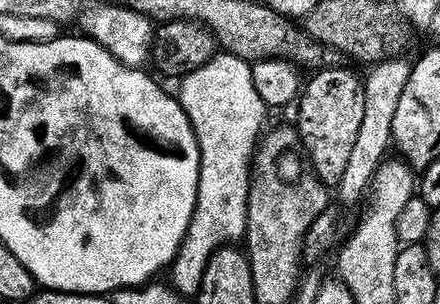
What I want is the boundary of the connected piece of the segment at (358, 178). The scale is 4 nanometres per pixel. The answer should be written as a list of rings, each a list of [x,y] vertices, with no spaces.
[[[401,57],[379,60],[368,70],[371,72],[363,79],[365,113],[361,117],[361,125],[357,128],[357,141],[353,141],[353,149],[349,153],[349,165],[345,165],[345,173],[341,173],[341,181],[337,185],[340,197],[348,199],[351,203],[357,202],[362,195],[364,198],[371,186],[371,178],[392,146],[394,110],[397,109],[398,98],[401,97],[411,72],[411,63],[399,58]]]

